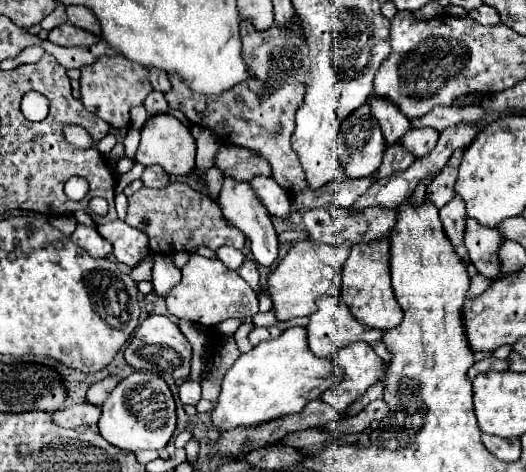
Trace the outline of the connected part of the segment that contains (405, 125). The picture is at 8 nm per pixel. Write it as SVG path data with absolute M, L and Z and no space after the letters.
M372 94L366 102L372 110L372 116L382 128L386 144L394 144L404 132L408 132L410 120L404 114L400 114L400 110L396 110L394 102L388 102L388 98L376 98L376 94Z

